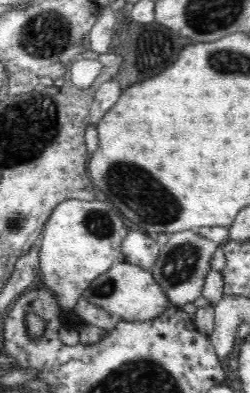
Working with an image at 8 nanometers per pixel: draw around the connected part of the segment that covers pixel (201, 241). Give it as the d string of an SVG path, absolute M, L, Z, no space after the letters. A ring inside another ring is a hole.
M193 229L171 232L167 236L168 240L160 246L158 258L150 271L171 300L171 308L177 308L202 296L206 275L211 271L212 256L221 244L198 235Z

